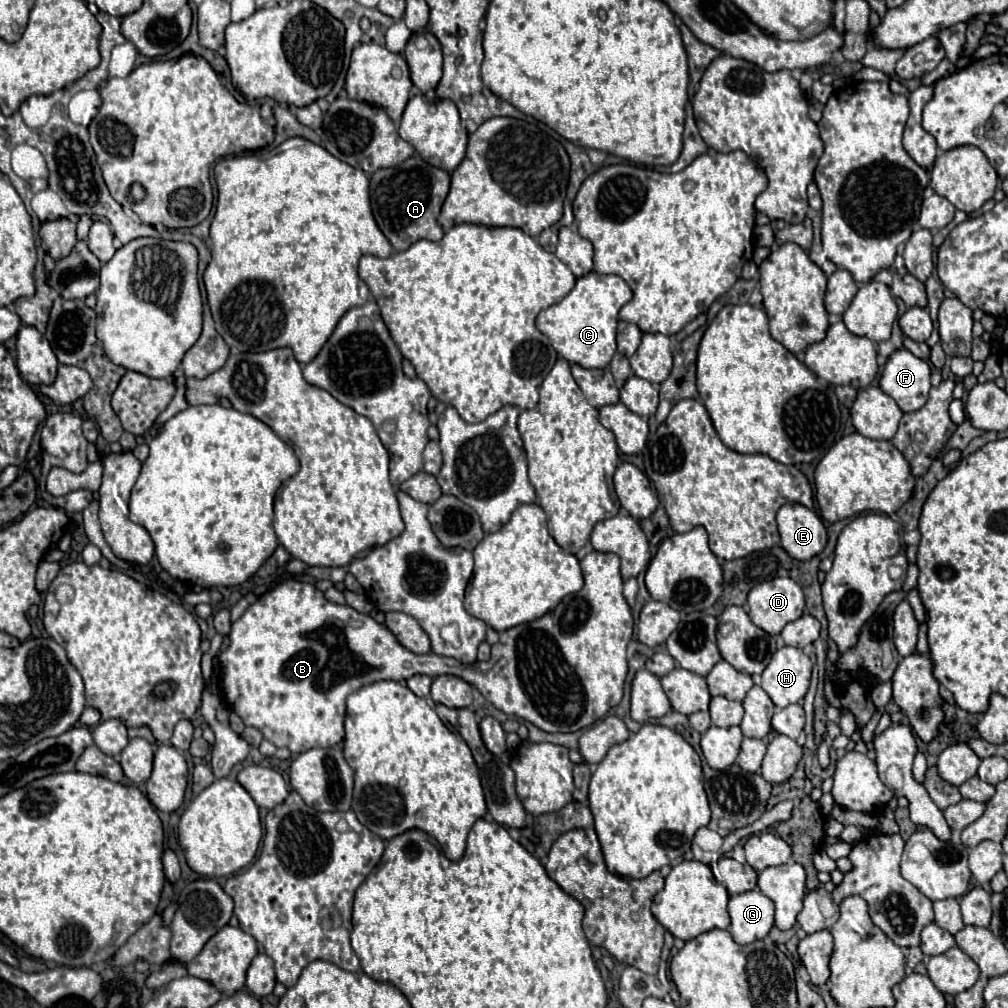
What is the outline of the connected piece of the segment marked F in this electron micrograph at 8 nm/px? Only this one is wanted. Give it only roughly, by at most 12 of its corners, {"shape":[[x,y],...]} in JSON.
{"shape":[[897,349],[879,387],[909,413],[931,389],[927,361]]}

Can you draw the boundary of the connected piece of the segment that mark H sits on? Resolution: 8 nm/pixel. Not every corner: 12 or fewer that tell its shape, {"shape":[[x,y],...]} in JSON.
{"shape":[[779,649],[761,675],[777,707],[801,701],[811,659]]}

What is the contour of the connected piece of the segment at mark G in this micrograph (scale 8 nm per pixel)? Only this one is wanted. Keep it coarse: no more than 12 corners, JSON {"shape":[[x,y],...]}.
{"shape":[[761,891],[729,897],[729,933],[741,945],[767,937],[773,901]]}

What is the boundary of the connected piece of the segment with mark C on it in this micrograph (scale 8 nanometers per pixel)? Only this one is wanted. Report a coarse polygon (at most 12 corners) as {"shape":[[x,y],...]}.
{"shape":[[595,271],[537,315],[569,363],[609,365],[619,309],[633,297]]}

